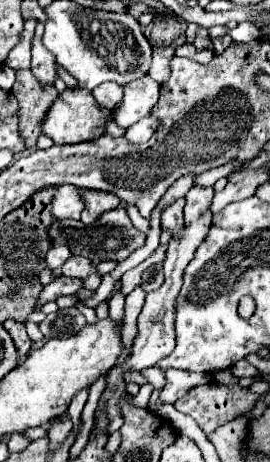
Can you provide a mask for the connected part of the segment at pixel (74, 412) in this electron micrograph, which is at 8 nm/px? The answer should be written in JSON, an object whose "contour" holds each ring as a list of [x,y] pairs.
{"contour":[[[86,387],[86,389],[83,389],[82,391],[80,391],[80,393],[78,393],[78,395],[73,397],[68,407],[67,412],[69,412],[71,420],[73,422],[74,430],[77,430],[79,428],[79,419],[81,417],[84,405],[87,401],[88,393],[89,393],[89,387]]]}

